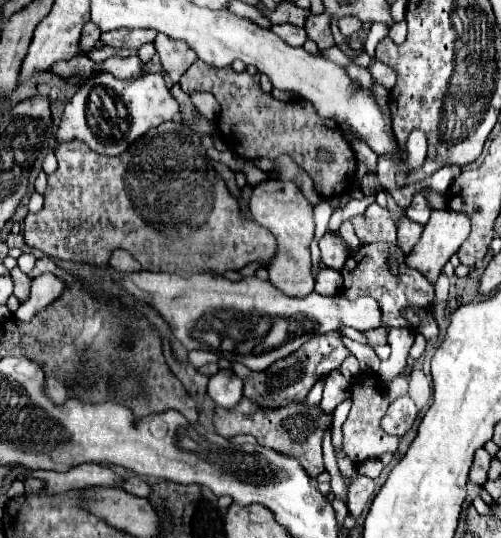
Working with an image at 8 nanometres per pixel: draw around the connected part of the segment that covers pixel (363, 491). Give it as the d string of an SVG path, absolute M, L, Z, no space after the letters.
M359 476L351 486L349 486L349 500L347 500L347 508L351 512L351 516L357 520L363 510L367 508L369 500L373 498L375 492L375 482L367 476Z

